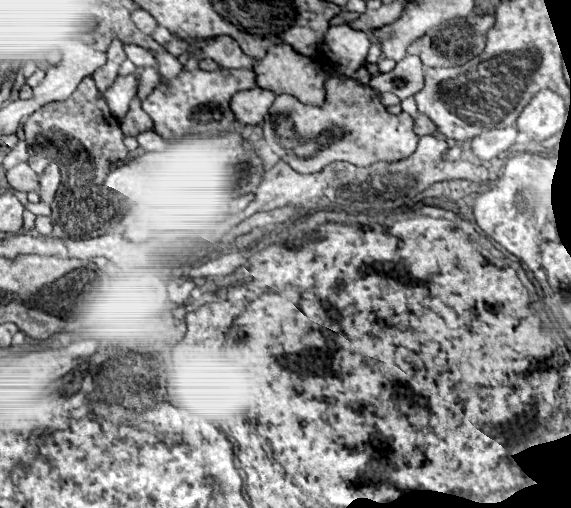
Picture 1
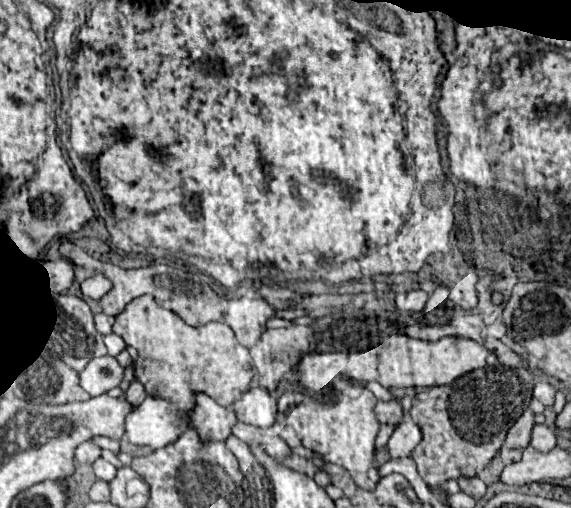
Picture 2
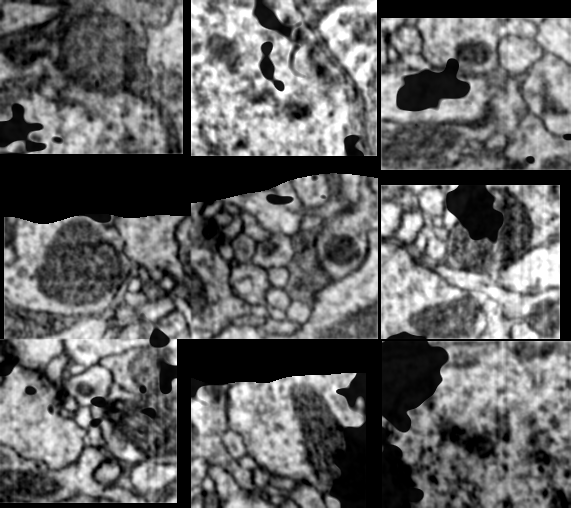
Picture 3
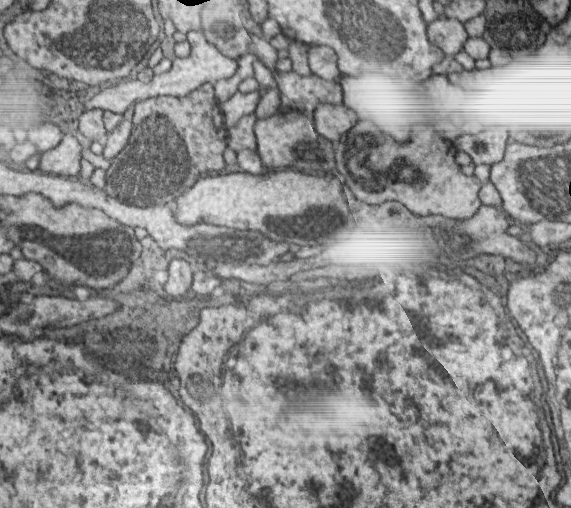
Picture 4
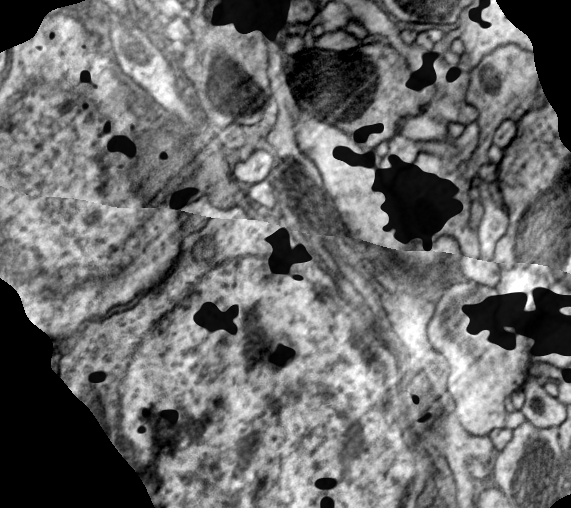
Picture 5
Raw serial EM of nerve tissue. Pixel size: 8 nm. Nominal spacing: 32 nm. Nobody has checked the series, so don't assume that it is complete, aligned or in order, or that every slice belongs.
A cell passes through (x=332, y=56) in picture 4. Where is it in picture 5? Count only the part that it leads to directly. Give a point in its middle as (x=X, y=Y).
(x=493, y=224)

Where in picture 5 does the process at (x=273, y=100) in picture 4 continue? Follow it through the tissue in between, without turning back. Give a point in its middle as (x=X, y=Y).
(x=444, y=149)

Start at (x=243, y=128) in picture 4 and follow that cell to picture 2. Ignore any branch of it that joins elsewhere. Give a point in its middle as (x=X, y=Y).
(x=390, y=411)

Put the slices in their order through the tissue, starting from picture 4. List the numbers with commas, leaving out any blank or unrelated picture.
4, 1, 5, 3, 2

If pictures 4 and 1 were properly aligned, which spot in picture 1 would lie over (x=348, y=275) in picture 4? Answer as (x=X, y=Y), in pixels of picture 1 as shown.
(x=280, y=216)

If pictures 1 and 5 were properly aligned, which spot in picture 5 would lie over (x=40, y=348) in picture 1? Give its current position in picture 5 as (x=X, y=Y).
(x=174, y=71)

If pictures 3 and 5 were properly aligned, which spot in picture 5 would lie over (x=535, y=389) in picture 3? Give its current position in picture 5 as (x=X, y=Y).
(x=330, y=368)

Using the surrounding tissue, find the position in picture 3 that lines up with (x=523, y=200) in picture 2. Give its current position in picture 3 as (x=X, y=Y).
(x=78, y=90)

